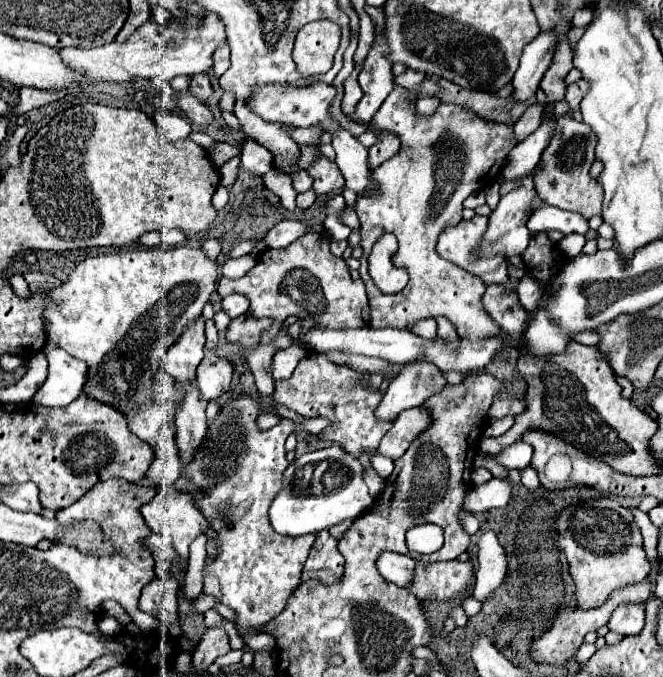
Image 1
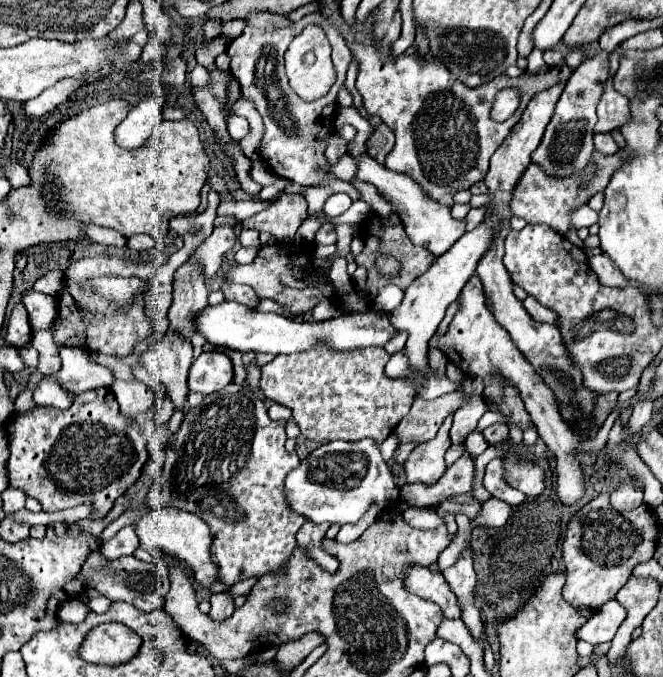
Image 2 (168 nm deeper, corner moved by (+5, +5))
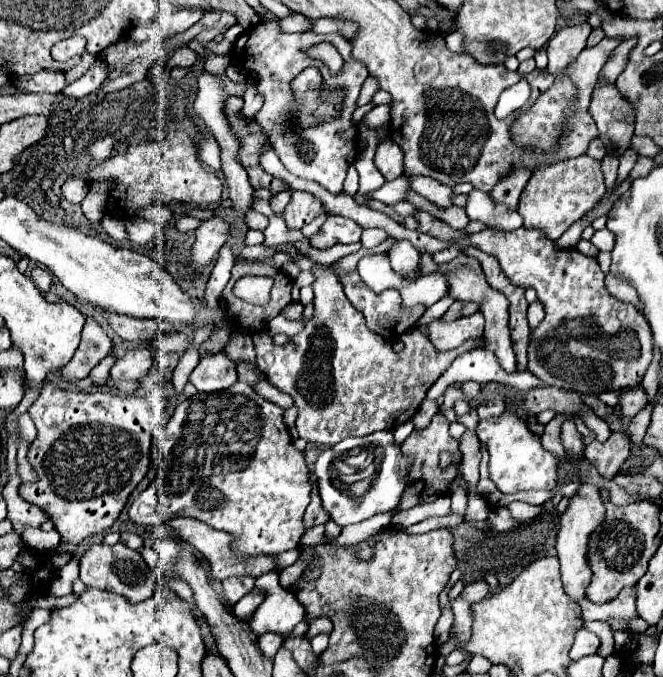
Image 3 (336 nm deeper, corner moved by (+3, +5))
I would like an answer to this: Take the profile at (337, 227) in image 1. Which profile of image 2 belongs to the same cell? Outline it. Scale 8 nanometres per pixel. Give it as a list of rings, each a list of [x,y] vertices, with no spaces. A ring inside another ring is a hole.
[[[332,194],[326,204],[324,204],[324,214],[332,220],[336,216],[340,216],[342,212],[346,212],[352,204],[352,198],[348,198],[348,194]]]

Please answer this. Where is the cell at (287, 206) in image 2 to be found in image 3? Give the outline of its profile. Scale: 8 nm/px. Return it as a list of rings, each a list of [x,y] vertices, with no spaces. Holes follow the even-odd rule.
[[[250,210],[250,214],[246,216],[246,224],[248,224],[248,228],[252,228],[252,230],[264,230],[264,228],[268,226],[268,216]]]

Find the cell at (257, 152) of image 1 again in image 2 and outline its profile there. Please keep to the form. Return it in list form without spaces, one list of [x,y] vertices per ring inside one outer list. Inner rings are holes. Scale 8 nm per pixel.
[[[232,114],[230,120],[228,120],[228,132],[230,132],[232,138],[236,138],[236,142],[240,142],[248,134],[248,120]]]

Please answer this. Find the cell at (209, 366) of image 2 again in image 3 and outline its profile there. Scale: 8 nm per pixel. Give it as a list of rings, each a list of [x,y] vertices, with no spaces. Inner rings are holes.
[[[224,352],[204,354],[190,374],[190,382],[198,392],[226,390],[236,382],[236,362]]]

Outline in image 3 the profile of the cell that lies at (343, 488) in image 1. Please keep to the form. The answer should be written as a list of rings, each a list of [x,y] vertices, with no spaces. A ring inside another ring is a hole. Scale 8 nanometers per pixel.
[[[382,430],[382,432],[374,432],[374,434],[368,434],[364,438],[344,438],[342,442],[338,442],[336,446],[320,452],[320,456],[316,458],[316,464],[314,464],[314,470],[312,470],[314,478],[316,478],[316,484],[318,484],[318,494],[322,498],[322,506],[324,510],[330,514],[330,518],[338,524],[338,526],[350,526],[350,524],[356,524],[356,522],[362,522],[378,512],[388,512],[388,510],[396,510],[398,506],[398,500],[404,492],[404,488],[408,486],[408,470],[404,466],[404,456],[400,452],[400,446],[394,442],[392,438],[392,432],[390,430]],[[354,446],[380,446],[382,452],[384,452],[384,458],[382,458],[382,464],[380,464],[380,470],[376,474],[376,478],[372,480],[372,486],[368,488],[366,494],[362,494],[360,498],[354,498],[350,492],[344,492],[342,490],[342,482],[338,476],[332,476],[332,466],[336,460],[342,460],[342,454],[352,450]]]

